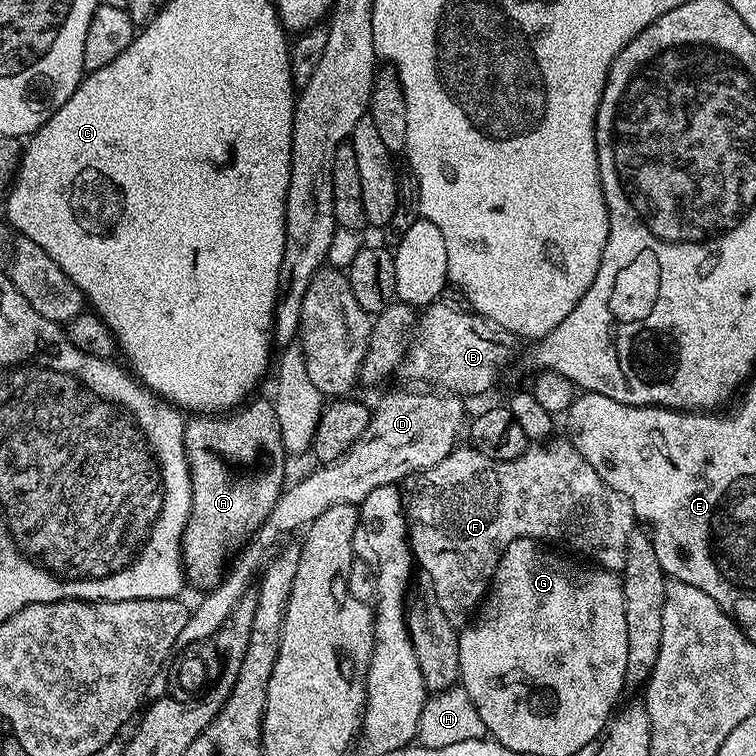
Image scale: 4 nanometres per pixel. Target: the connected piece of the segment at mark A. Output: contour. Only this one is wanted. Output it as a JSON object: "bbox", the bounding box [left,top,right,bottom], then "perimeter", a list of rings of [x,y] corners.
{"bbox":[180,398,286,590],"perimeter":[[[252,398],[243,406],[229,411],[227,414],[196,414],[191,417],[184,425],[184,449],[188,455],[188,469],[192,479],[192,505],[190,506],[190,518],[186,522],[184,537],[180,543],[180,553],[184,559],[184,574],[189,585],[202,590],[211,590],[216,588],[226,573],[234,553],[244,547],[246,543],[255,535],[257,530],[264,522],[267,516],[276,505],[276,499],[280,497],[282,489],[285,487],[284,480],[284,458],[286,451],[283,446],[282,430],[279,429],[278,414],[275,413],[275,406],[271,399],[256,400]]]}

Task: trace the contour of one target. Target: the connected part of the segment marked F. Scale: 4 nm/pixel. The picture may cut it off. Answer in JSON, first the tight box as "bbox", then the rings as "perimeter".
{"bbox":[406,439,638,630],"perimeter":[[[556,439],[533,443],[513,460],[486,458],[477,448],[457,446],[442,458],[442,462],[419,473],[407,485],[406,519],[412,555],[415,563],[424,567],[423,571],[434,586],[438,606],[446,610],[446,618],[450,618],[457,630],[473,619],[473,609],[485,599],[500,555],[507,544],[518,538],[541,542],[565,540],[574,551],[589,556],[593,565],[623,573],[626,542],[630,542],[630,534],[638,524],[632,513],[632,501],[618,494],[618,490],[610,490],[610,486],[594,474],[594,466],[578,454],[571,440]]]}

